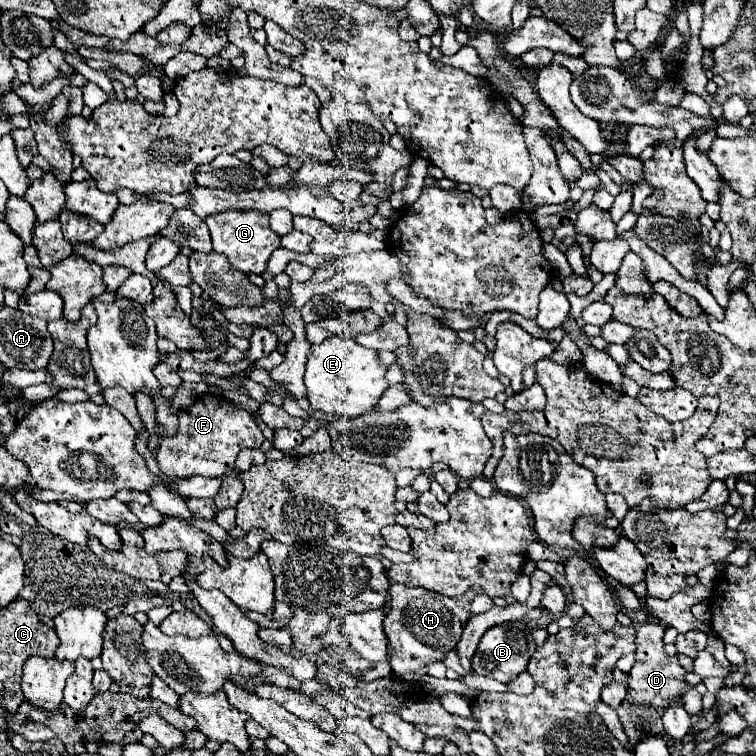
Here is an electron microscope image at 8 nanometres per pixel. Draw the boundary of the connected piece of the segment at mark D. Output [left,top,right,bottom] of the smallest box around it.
[617,622,687,744]

